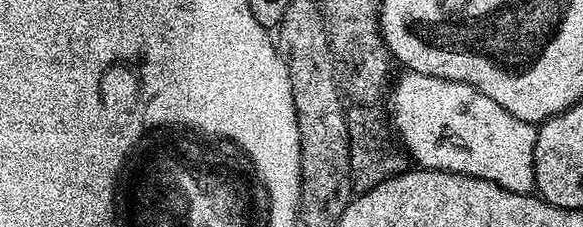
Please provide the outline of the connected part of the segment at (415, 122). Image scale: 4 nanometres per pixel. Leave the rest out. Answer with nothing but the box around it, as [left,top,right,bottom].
[398,72,535,194]

